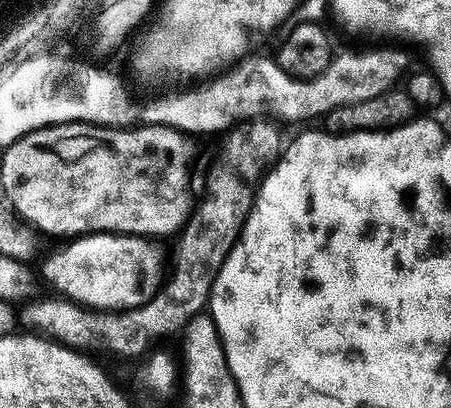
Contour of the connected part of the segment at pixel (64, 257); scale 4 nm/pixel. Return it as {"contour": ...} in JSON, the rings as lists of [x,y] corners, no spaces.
{"contour":[[[95,232],[88,236],[78,236],[76,238],[70,239],[68,241],[69,244],[66,248],[61,248],[58,252],[53,252],[49,257],[45,260],[45,265],[42,266],[41,272],[45,275],[45,280],[50,284],[51,287],[54,288],[54,293],[60,294],[66,301],[72,302],[75,305],[84,306],[89,310],[106,310],[105,308],[121,308],[117,310],[129,310],[125,308],[137,308],[141,303],[152,301],[153,297],[157,295],[159,291],[158,281],[154,281],[151,279],[151,274],[159,273],[161,268],[161,254],[157,250],[156,246],[153,244],[154,241],[152,239],[146,238],[144,236],[122,236],[120,234],[112,234],[109,232]]]}

